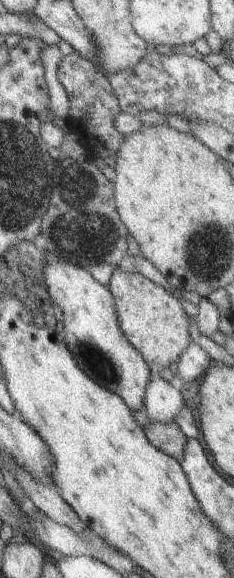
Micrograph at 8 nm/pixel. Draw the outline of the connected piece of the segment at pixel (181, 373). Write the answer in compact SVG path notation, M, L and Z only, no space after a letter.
M190 344L175 361L176 373L173 383L179 388L203 376L213 360L197 344Z

